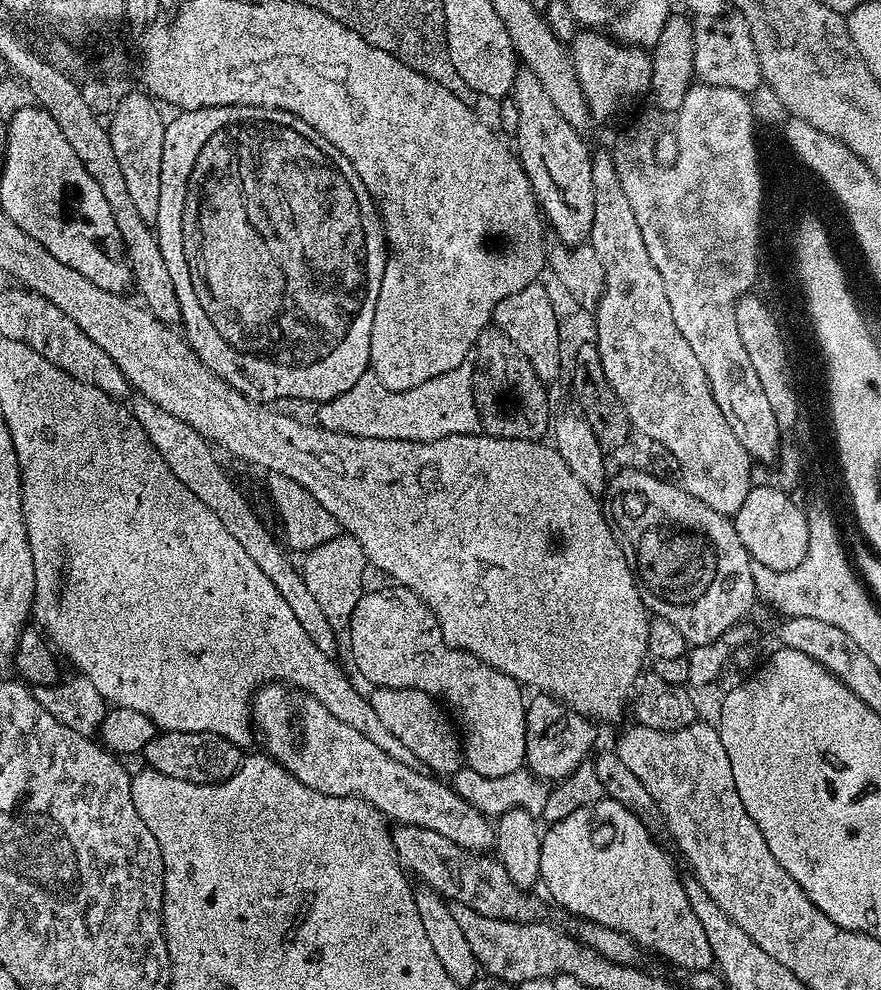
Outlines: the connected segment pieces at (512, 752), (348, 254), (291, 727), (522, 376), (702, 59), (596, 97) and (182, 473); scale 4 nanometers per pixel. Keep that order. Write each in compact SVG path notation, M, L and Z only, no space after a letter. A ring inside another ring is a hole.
M388 587L392 588L380 588L377 592L365 591L354 606L354 614L348 619L346 635L348 644L352 647L355 670L361 671L363 677L370 678L375 687L422 690L441 705L447 706L458 721L458 728L462 733L463 759L467 767L478 774L498 778L521 771L525 767L526 750L525 689L514 678L502 674L474 654L450 646L446 638L442 638L436 616L428 609L426 602L418 598L418 594L414 594L409 588Z
M214 106L213 108L199 108L189 112L181 111L173 120L167 121L164 129L164 145L162 146L162 195L158 198L158 218L154 225L157 242L160 243L162 257L165 258L166 267L170 270L171 281L174 282L175 293L178 296L178 305L181 307L182 332L188 345L198 354L198 358L218 378L222 378L234 390L238 390L244 396L257 402L276 402L279 396L285 396L288 400L316 400L323 402L333 400L338 394L350 390L358 378L362 378L364 372L369 371L370 365L370 330L374 326L374 306L378 302L378 290L382 286L382 274L384 273L384 258L386 255L386 241L381 221L378 219L375 202L370 198L366 186L362 186L362 178L350 166L350 162L342 154L342 150L334 150L314 126L310 126L302 118L298 118L289 112L283 112L280 108L255 108L254 106Z
M273 682L257 688L250 701L250 720L255 731L256 728L260 731L260 736L268 747L265 748L267 755L284 767L294 779L302 781L315 792L327 796L356 796L374 806L381 816L389 821L410 826L426 826L426 830L443 834L445 838L450 838L450 842L471 852L487 853L495 845L496 834L489 817L466 803L443 779L411 763L403 764L400 756L378 750L378 746L370 742L370 738L346 726L346 722L338 722L338 718L334 718L334 714L330 714L330 710L326 710L326 706L318 702L318 698L314 698L314 694L310 694L305 688L293 688L287 682Z
M489 326L480 331L471 365L474 406L478 410L481 429L489 436L507 440L543 441L544 431L550 428L545 381L534 374L534 366L530 366L526 354L510 342L501 328Z
M742 16L701 17L695 21L695 74L701 83L726 86L745 94L761 87L757 48Z
M580 30L570 43L574 70L582 82L593 121L612 120L628 112L652 87L652 58L645 49L612 39L599 30Z
M136 394L131 397L131 400L132 416L142 426L143 432L150 438L151 444L161 454L163 461L173 471L174 476L184 486L189 487L206 506L209 506L210 510L213 510L214 514L221 519L222 526L241 543L246 554L261 567L262 574L265 574L266 578L277 587L279 594L289 604L290 610L297 616L302 630L306 631L314 646L327 656L333 657L336 654L337 629L330 626L330 620L323 613L322 606L315 601L314 594L307 589L301 571L297 567L295 569L290 563L283 545L278 540L277 542L274 540L271 532L259 520L247 498L220 468L215 449L192 426L156 406L145 396Z

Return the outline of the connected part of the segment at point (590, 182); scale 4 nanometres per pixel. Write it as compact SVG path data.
M525 67L517 71L512 82L510 98L518 106L518 130L514 133L514 151L528 175L543 219L556 231L561 244L575 246L591 237L594 226L594 178L592 152L584 145L585 137L558 114L545 88Z

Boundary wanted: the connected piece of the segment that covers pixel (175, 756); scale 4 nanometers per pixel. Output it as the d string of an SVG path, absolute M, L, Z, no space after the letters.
M157 731L150 742L146 742L142 753L147 767L158 774L166 774L166 778L182 778L182 782L194 782L195 784L219 784L221 780L228 780L236 773L242 763L241 749L224 736L213 732L165 732Z

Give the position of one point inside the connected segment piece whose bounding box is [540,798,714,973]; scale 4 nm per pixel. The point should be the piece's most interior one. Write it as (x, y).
(600, 863)

